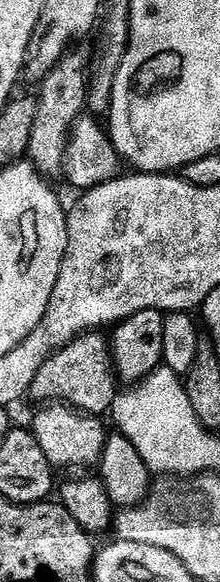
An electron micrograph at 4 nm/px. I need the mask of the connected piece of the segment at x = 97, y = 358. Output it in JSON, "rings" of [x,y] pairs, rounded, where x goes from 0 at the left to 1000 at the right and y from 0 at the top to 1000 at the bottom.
{"rings":[[[395,570],[232,610],[155,648],[132,684],[182,689],[173,692],[268,689],[409,715],[464,716],[505,708],[536,677],[536,649],[509,622],[505,591],[486,577],[464,576],[477,574]]]}

